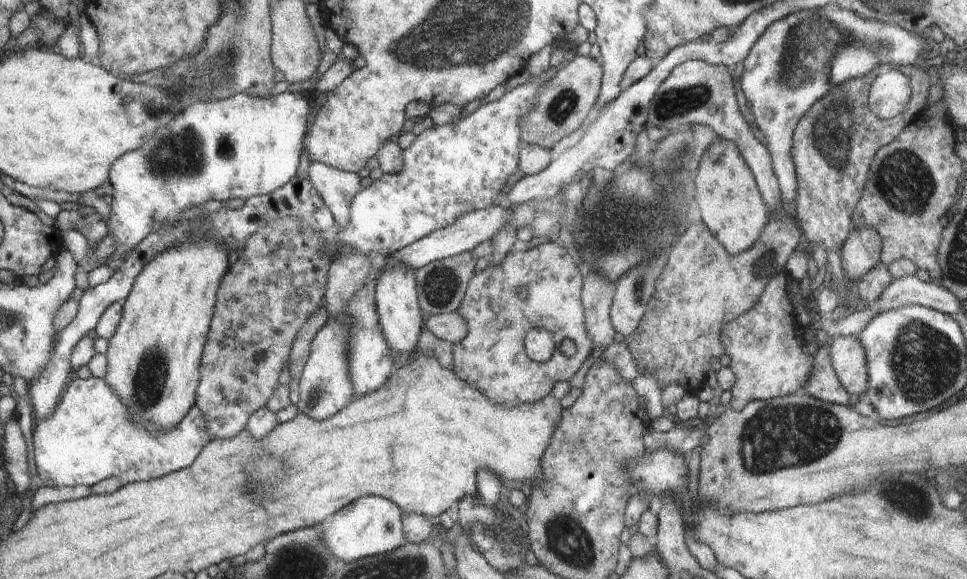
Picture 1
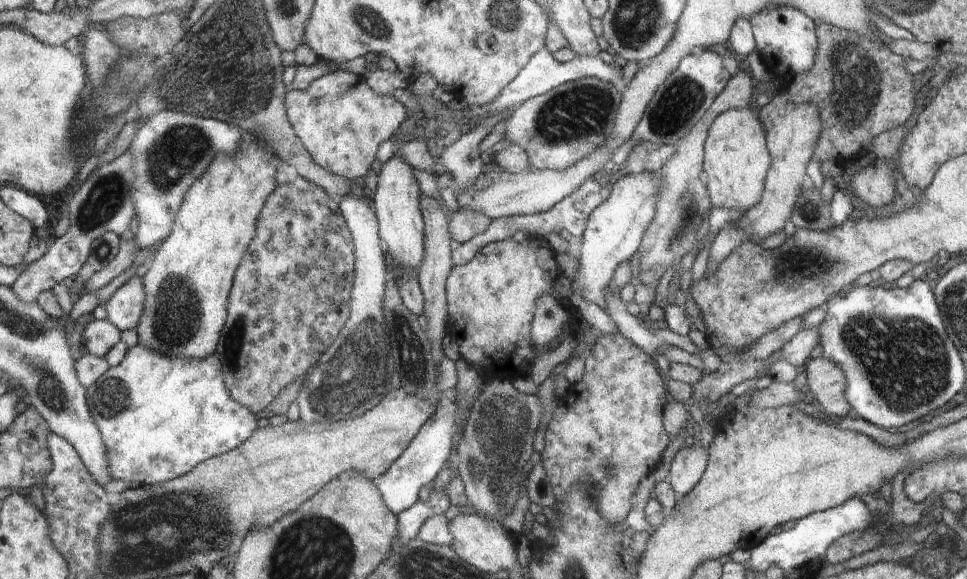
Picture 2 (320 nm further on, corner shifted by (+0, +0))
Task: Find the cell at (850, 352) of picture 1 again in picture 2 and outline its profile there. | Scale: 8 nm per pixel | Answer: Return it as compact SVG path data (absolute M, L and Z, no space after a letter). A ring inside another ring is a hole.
M816 352L806 362L807 388L814 404L826 415L848 417L850 405L845 396L845 378L839 366Z

